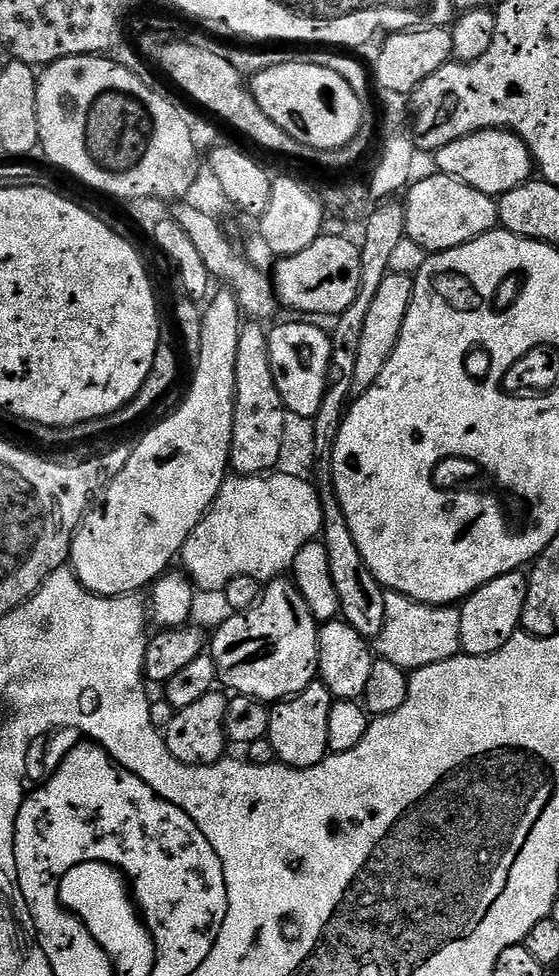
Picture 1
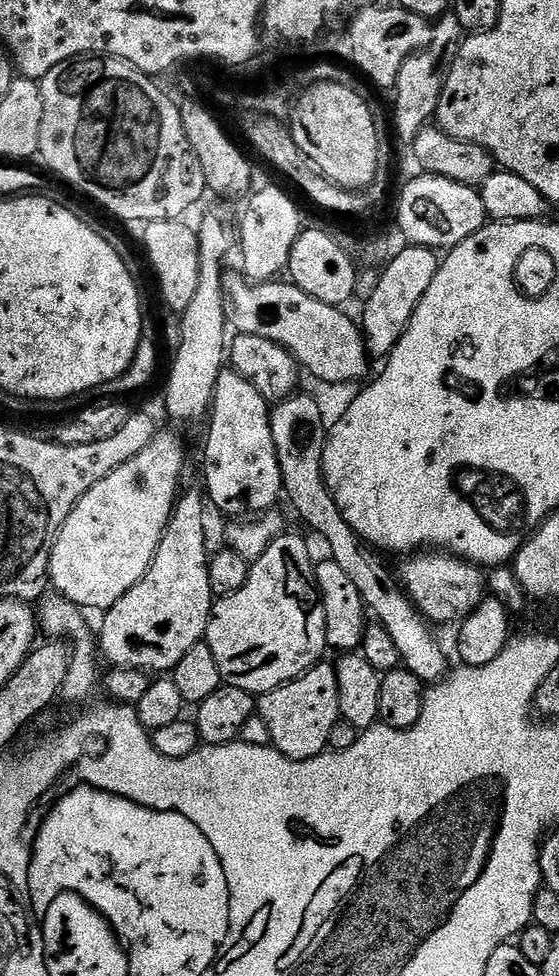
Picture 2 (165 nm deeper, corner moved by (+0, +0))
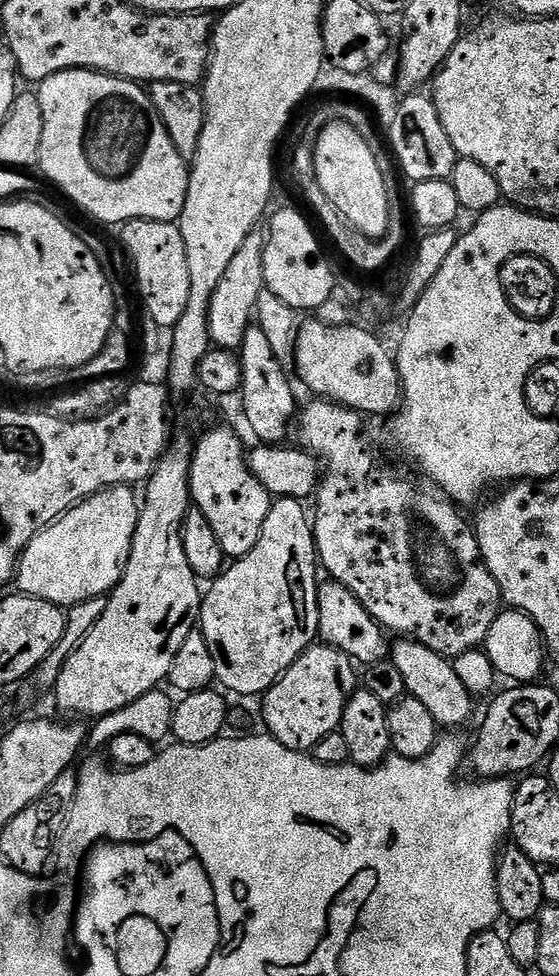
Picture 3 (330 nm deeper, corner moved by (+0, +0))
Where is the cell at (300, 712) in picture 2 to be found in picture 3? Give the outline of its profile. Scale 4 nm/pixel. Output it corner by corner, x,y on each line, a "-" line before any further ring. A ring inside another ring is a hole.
320,642
315,646
308,648
305,652
291,664
290,667
284,671
283,674
280,675
280,679
276,681
275,684
272,685
271,688
268,689
267,692
264,693
262,697
262,703
264,703
264,720
262,716
262,724
265,724
267,735
274,737
278,742
282,742
282,746
286,746
290,750
294,750
295,752
306,752
311,753
313,748
318,746
320,742
327,735
330,735
331,732
337,731
340,727
340,723
342,722
342,714
346,710
346,702
348,701
349,695
358,688
358,668
352,659
346,655
345,652
339,652
336,648
330,648
327,644

